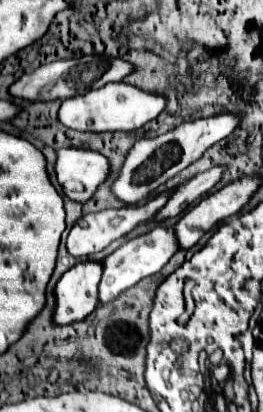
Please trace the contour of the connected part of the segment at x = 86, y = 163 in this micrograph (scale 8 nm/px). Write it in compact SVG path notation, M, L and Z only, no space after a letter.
M64 148L56 152L56 180L64 194L74 202L86 202L106 180L108 160L92 150Z

